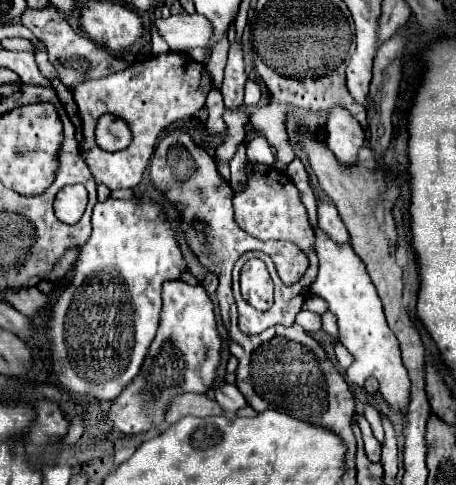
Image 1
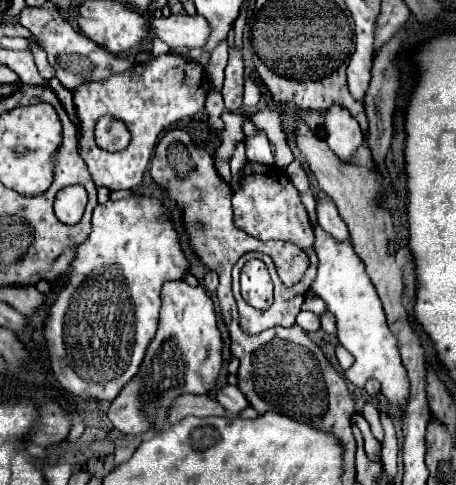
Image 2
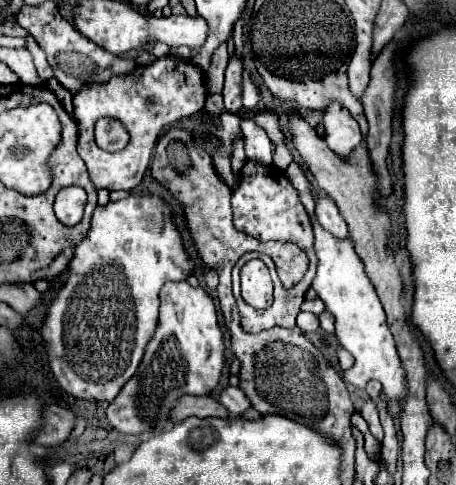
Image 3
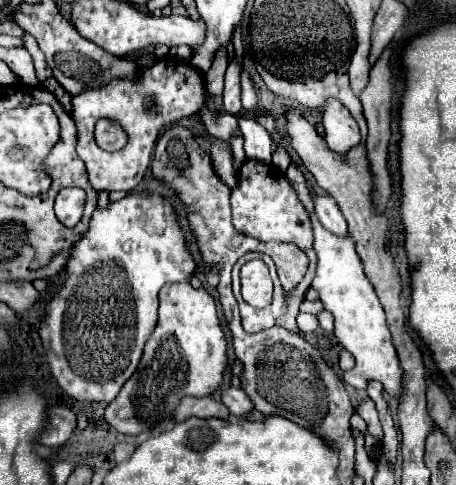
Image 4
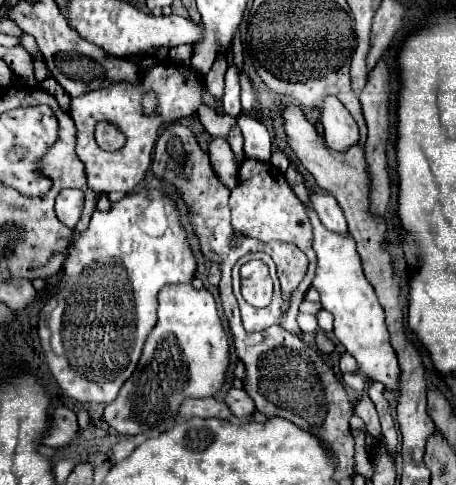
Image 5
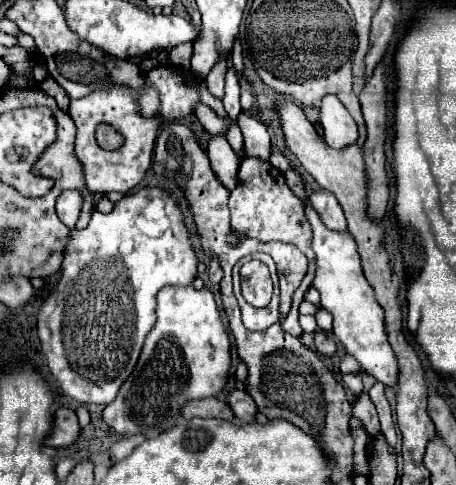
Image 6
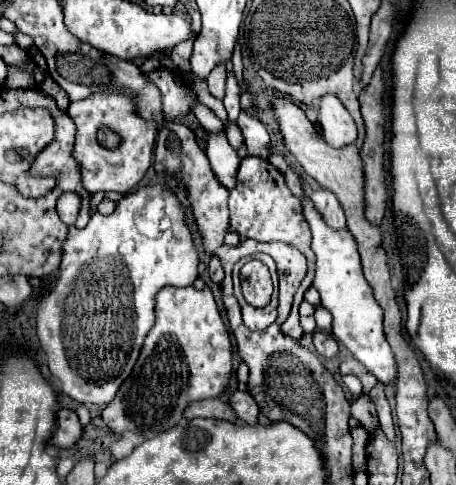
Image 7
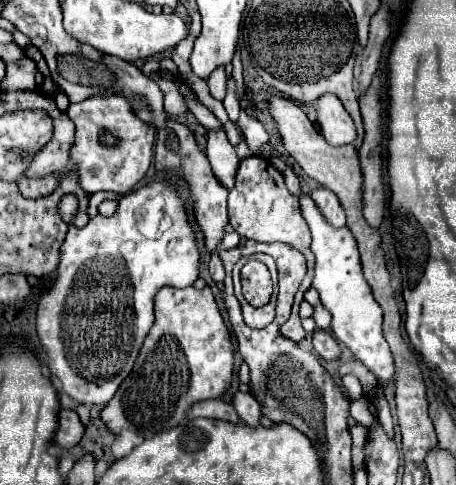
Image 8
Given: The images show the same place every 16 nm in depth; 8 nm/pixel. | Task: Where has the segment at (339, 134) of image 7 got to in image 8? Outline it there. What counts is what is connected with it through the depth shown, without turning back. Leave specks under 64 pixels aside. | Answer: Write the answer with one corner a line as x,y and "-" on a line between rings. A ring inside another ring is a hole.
324,94
316,100
316,122
322,130
322,136
332,146
342,146
354,142
356,138
356,128
352,124
352,118
344,110
338,96

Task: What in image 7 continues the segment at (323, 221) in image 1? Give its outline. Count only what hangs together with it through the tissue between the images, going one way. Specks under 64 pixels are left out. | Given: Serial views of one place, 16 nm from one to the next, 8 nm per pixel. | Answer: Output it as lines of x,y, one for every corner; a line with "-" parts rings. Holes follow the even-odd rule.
318,188
310,194
314,206
318,208
318,212
322,214
322,218
332,226
332,228
344,228
346,226
346,216
344,210
338,202
338,198
326,190
326,188

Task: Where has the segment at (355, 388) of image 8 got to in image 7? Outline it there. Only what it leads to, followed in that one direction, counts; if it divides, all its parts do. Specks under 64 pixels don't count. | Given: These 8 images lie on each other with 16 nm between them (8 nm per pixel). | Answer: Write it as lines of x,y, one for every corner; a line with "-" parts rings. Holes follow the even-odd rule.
344,376
342,378
342,382
344,382
344,388
352,394
352,398
356,400
356,398
360,398
360,394
362,394
362,384
360,384
360,380
358,378
354,378
354,376

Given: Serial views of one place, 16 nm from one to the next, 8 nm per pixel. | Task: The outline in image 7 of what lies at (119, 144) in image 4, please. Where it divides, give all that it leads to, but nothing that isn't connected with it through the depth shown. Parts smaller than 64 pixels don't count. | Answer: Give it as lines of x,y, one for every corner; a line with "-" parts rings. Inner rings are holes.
102,128
102,130
98,132
98,140
100,140
100,144
106,146
106,148
114,148
114,146
118,146
118,142
120,142
120,138
118,138
116,134
112,134
110,130
106,130
106,128

